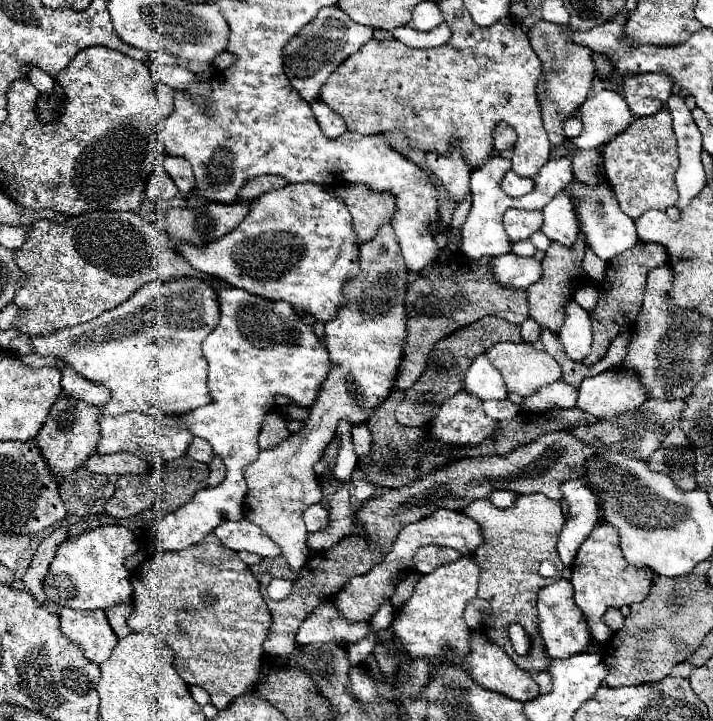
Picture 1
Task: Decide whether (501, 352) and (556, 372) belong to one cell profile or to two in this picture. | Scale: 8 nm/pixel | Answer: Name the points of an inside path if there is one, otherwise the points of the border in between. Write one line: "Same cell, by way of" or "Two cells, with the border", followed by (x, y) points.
Same cell, by way of (529, 363)

